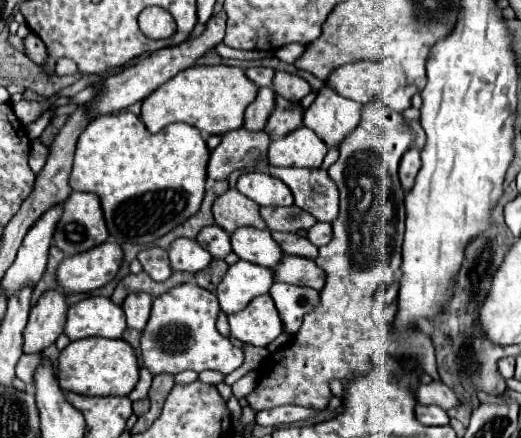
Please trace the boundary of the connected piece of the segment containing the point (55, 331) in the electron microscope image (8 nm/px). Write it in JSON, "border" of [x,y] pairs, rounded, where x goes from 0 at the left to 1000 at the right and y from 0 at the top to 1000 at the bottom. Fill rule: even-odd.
{"border":[[[115,664],[84,669],[58,710],[46,751],[46,806],[81,806],[100,788],[123,756],[127,710],[127,678],[115,674]]]}

